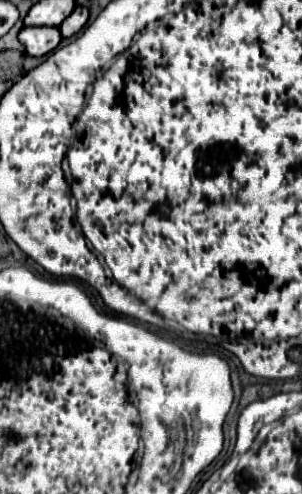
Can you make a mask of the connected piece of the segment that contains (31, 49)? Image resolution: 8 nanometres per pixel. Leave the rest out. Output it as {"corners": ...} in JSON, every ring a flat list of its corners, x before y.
{"corners":[[24,27,18,35,18,41,24,45,26,55,44,57,58,47,62,37,56,27]]}

